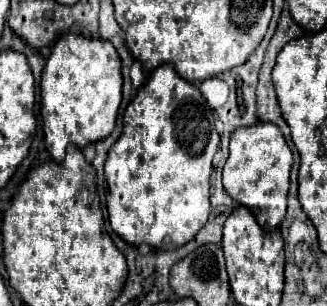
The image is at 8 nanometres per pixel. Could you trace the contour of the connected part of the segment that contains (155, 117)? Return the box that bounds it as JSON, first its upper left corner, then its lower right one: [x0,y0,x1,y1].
[104,64,220,250]

